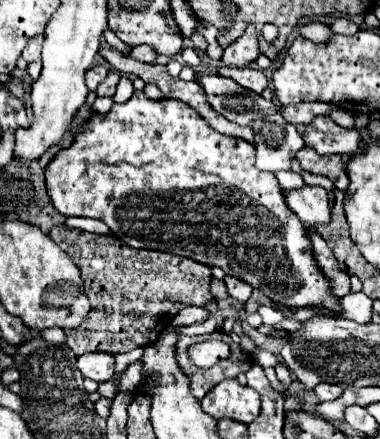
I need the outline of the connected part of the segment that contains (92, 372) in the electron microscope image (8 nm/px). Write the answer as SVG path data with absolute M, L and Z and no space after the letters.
M92 352L78 358L78 368L84 378L94 382L106 382L114 378L114 356L104 352Z

